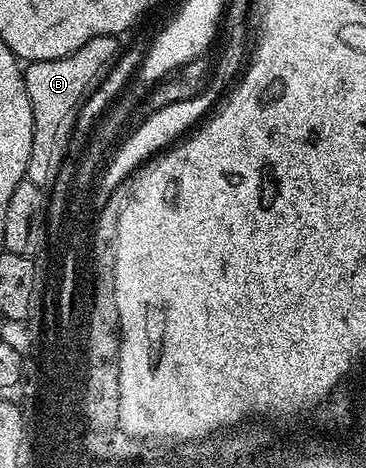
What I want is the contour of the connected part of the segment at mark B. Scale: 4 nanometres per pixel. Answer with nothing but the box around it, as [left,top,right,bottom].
[24,36,124,189]

